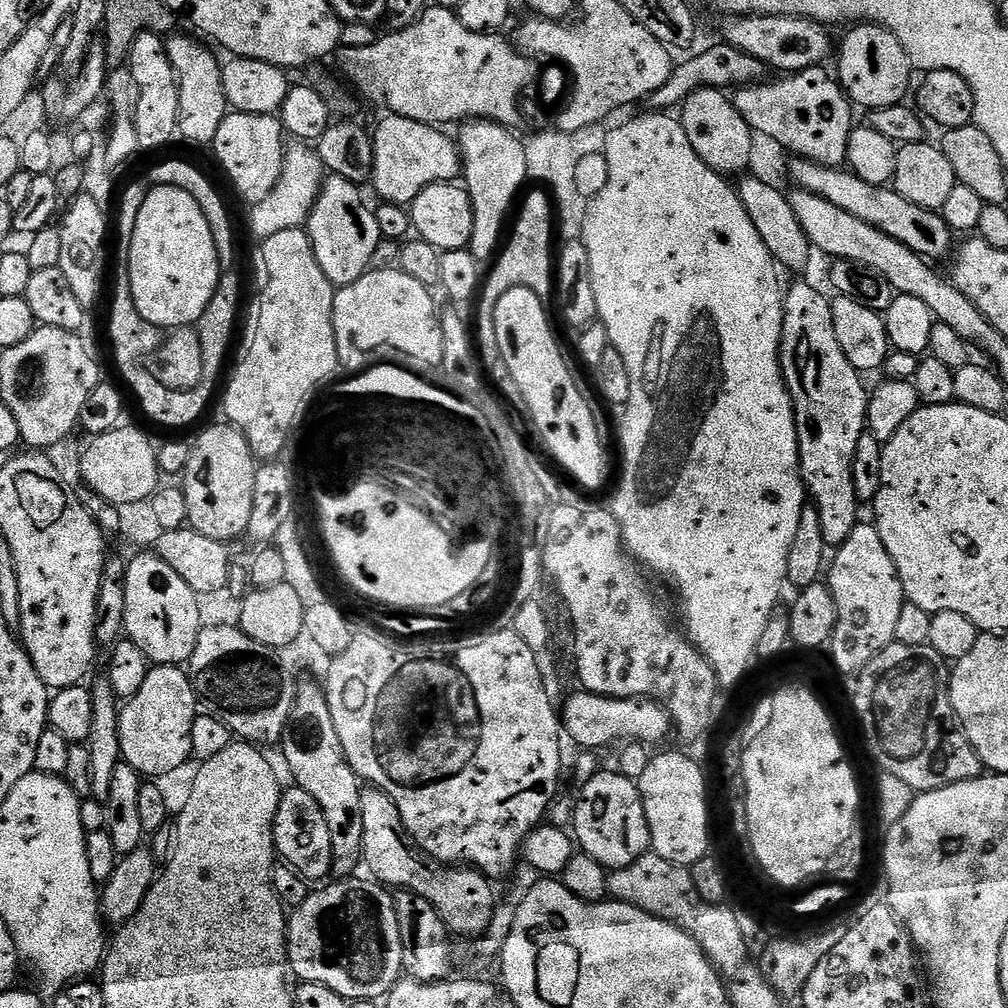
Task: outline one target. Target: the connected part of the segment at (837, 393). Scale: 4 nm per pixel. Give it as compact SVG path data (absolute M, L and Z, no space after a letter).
M796 284L792 289L783 293L784 298L784 329L780 340L780 370L784 374L784 385L788 387L788 393L794 406L794 418L796 419L796 429L798 430L798 450L800 451L800 476L804 479L804 486L807 495L810 497L811 507L818 510L818 522L822 522L822 538L825 545L839 546L850 538L852 531L856 529L861 505L856 498L854 490L854 474L852 473L852 463L854 462L854 450L858 450L858 438L866 435L866 421L868 418L868 398L869 389L864 389L865 377L856 371L856 367L849 362L846 354L842 354L842 346L838 346L838 334L834 334L834 322L832 321L832 305L829 297L824 297L812 284Z

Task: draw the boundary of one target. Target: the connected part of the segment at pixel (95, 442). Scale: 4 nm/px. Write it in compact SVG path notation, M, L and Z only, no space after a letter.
M121 426L113 432L91 437L87 442L88 449L80 456L80 476L90 491L98 493L109 504L117 506L147 501L157 491L160 484L158 482L162 480L162 473L156 461L157 445L152 444L151 438L146 433L139 432L136 428Z

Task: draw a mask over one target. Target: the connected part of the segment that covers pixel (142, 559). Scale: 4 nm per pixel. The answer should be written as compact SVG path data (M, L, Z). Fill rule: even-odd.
M144 550L126 564L126 618L124 632L146 654L153 665L187 665L194 654L202 627L198 594L155 551Z

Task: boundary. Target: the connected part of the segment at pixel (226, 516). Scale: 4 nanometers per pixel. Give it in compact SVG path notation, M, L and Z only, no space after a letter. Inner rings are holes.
M227 422L208 428L196 441L191 441L188 450L188 461L182 473L182 489L188 511L187 523L195 532L206 534L206 538L214 538L229 542L243 537L248 530L250 510L254 506L254 478L258 461L252 455L252 447L237 428Z

